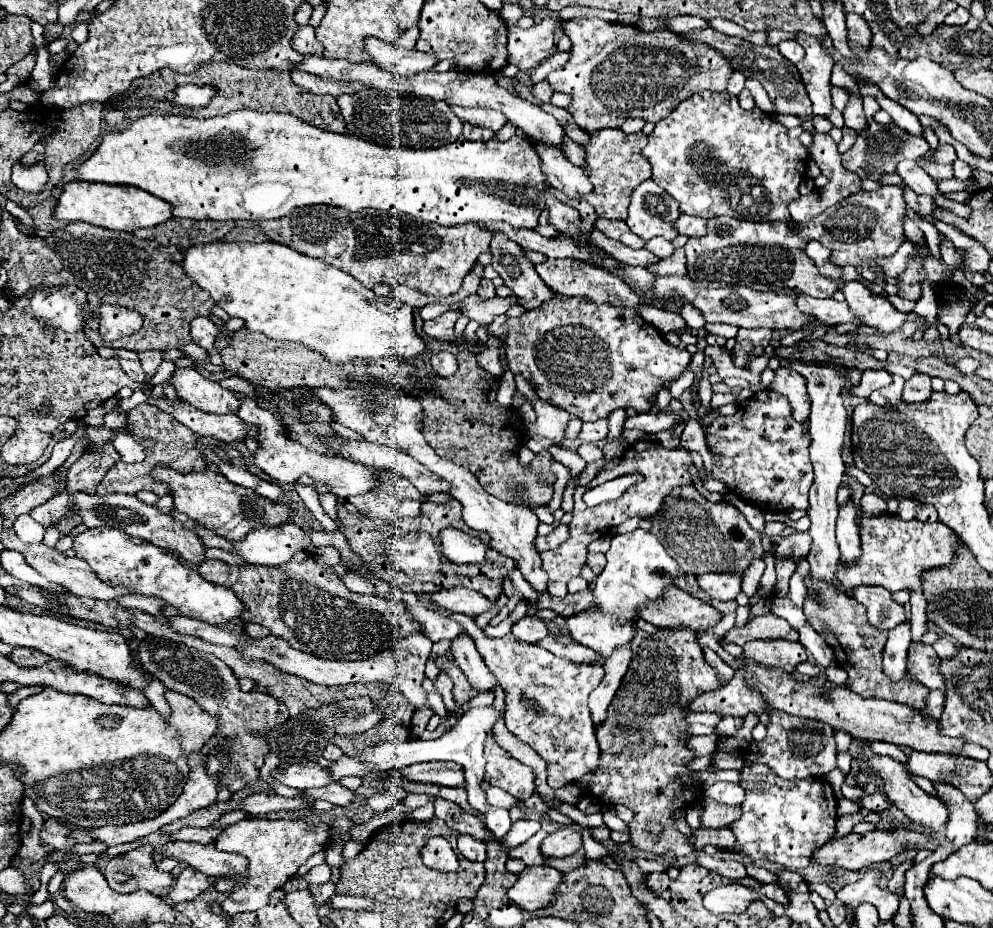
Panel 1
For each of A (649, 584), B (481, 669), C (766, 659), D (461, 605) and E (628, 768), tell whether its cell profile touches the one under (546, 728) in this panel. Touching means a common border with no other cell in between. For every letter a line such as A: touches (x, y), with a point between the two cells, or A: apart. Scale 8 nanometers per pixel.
A: touches (595, 665)
B: touches (480, 654)
C: apart
D: touches (449, 609)
E: touches (599, 756)

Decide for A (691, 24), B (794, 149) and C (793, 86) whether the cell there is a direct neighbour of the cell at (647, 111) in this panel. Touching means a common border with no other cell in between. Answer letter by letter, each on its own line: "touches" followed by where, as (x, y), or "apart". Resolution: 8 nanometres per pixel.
A: touches (675, 32)
B: touches (689, 98)
C: touches (713, 47)

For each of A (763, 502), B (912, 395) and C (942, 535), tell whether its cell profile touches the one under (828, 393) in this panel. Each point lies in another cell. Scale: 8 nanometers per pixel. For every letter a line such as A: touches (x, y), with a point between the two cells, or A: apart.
A: touches (811, 465)
B: apart
C: touches (837, 572)

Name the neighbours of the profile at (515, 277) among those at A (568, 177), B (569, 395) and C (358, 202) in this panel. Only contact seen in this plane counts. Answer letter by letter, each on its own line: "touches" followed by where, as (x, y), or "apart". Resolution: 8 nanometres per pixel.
A: apart
B: touches (541, 304)
C: touches (509, 238)

